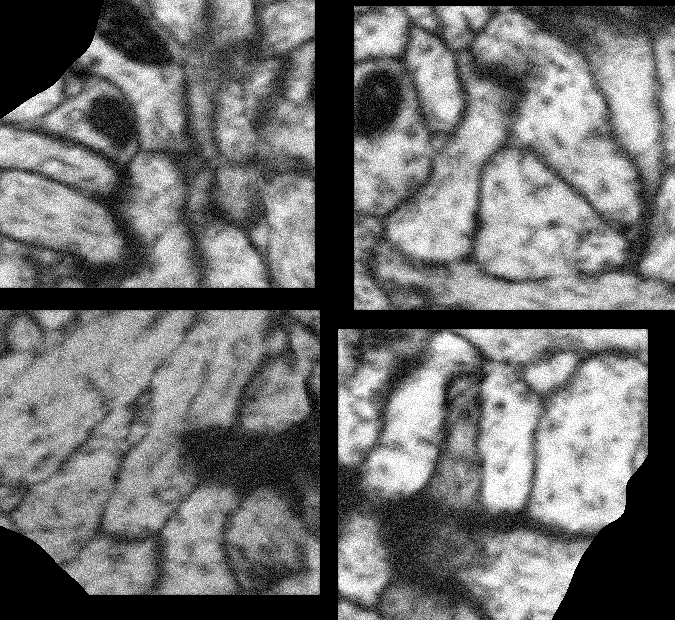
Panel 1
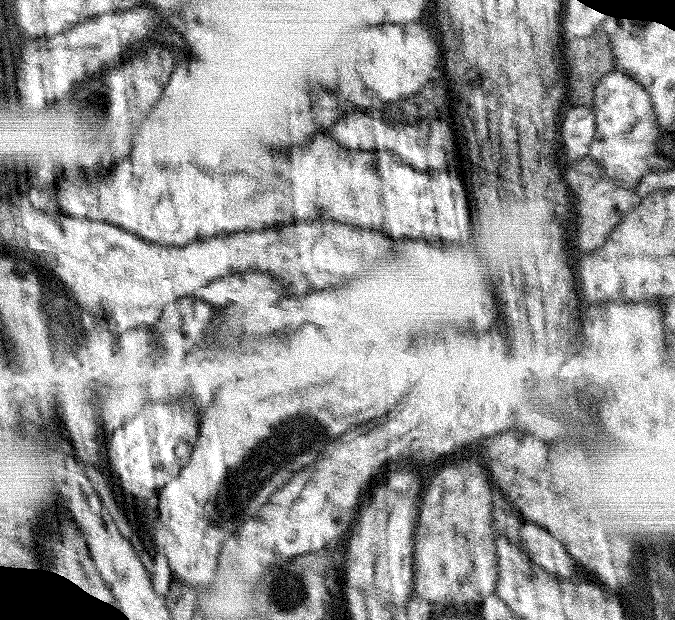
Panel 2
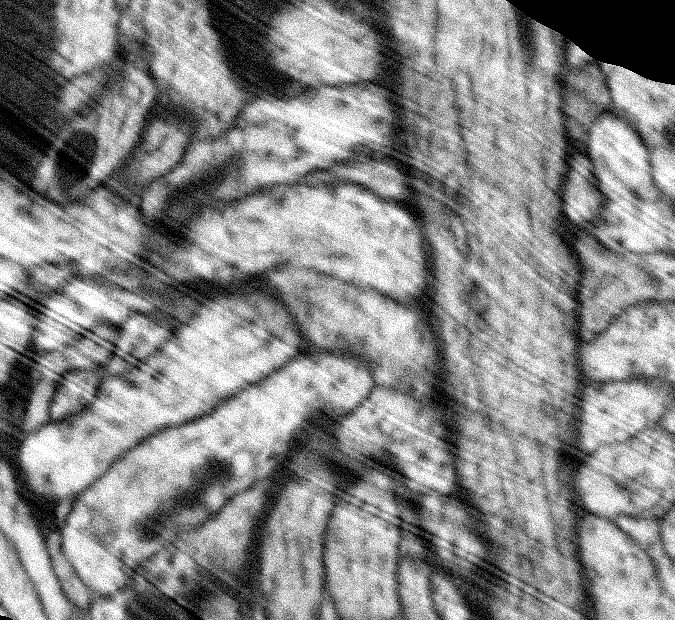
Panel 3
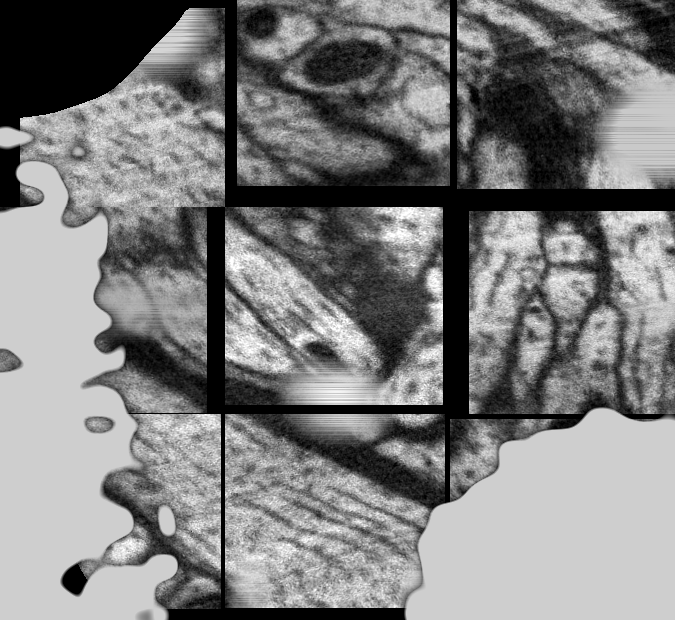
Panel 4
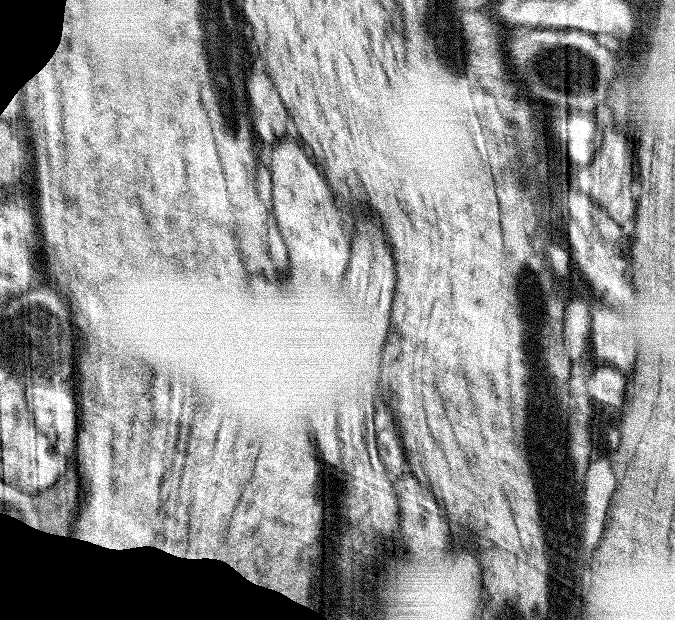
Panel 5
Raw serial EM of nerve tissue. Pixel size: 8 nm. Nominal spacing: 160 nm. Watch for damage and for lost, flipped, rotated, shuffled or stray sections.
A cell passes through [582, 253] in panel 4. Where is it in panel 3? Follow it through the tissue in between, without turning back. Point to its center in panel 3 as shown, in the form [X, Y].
[76, 390]

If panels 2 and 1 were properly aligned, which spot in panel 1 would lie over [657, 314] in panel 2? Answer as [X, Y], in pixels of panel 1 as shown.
[124, 562]

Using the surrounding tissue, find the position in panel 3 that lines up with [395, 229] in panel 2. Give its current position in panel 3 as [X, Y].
[359, 277]

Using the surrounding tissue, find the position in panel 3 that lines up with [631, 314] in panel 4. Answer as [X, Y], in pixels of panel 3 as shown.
[72, 279]

